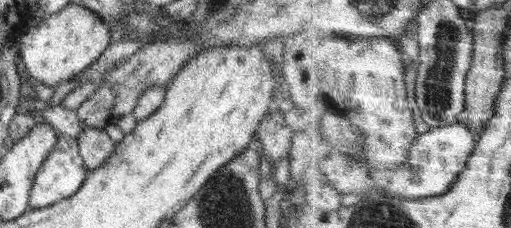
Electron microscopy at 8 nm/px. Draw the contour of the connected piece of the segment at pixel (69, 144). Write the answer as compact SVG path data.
M60 135L57 146L47 154L42 167L36 172L34 183L30 192L29 204L31 209L42 209L54 205L56 202L70 198L86 180L89 170L79 153L77 140Z

